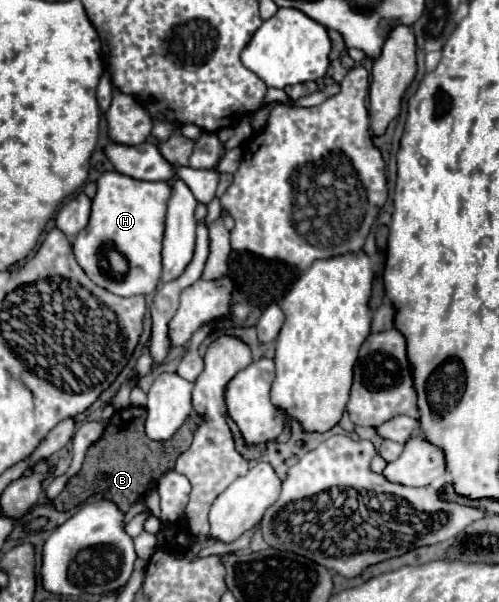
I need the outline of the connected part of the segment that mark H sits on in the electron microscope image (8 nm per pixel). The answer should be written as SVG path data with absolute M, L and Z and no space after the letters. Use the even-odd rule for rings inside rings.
M105 171L97 181L97 195L93 197L91 219L83 231L73 239L73 253L81 269L103 289L121 295L147 295L153 293L161 279L161 241L165 229L167 201L171 187L165 181L139 181L117 171ZM113 243L127 259L129 269L123 279L109 279L99 267L97 251L101 245Z

